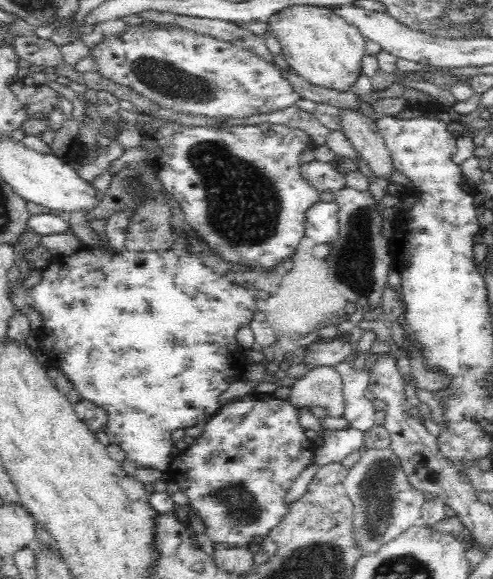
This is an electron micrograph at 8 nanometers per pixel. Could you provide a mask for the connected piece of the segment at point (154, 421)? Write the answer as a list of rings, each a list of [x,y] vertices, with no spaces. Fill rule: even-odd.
[[[101,246],[82,247],[71,255],[63,255],[51,259],[51,263],[43,269],[43,276],[38,284],[31,287],[25,295],[26,303],[43,320],[38,331],[40,346],[48,356],[52,366],[59,369],[73,383],[80,400],[91,401],[94,405],[107,411],[107,431],[110,445],[120,447],[126,453],[126,459],[135,463],[138,469],[152,468],[166,473],[172,463],[170,457],[174,445],[171,433],[176,429],[185,429],[211,417],[219,411],[219,397],[237,381],[242,380],[244,365],[241,365],[243,351],[236,340],[236,334],[249,325],[250,317],[256,309],[256,301],[252,293],[244,287],[234,284],[223,275],[215,275],[207,269],[200,257],[189,253],[183,247],[172,247],[170,250],[131,253],[123,249],[111,252]]]

